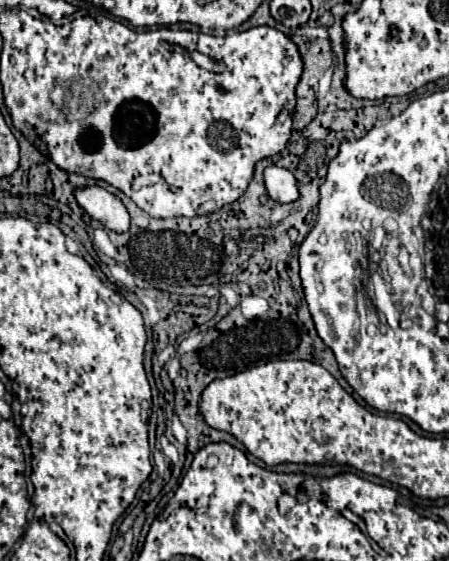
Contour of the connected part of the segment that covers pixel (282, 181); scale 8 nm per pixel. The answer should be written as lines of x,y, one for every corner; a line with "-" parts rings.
269,165
265,169
265,187
269,191
269,197
277,203
293,203
299,197
293,173
275,165

